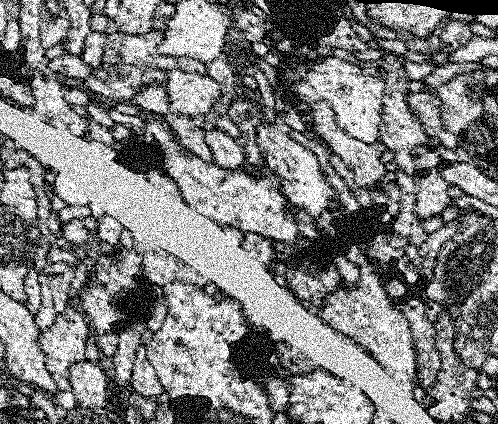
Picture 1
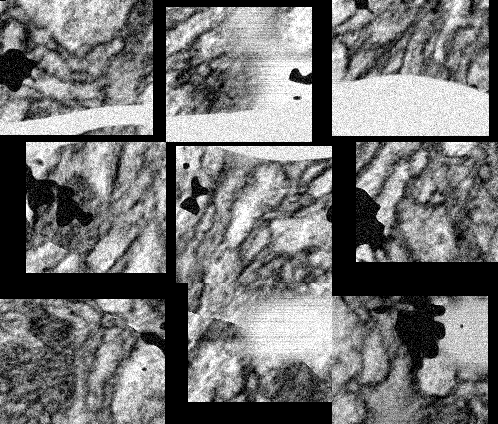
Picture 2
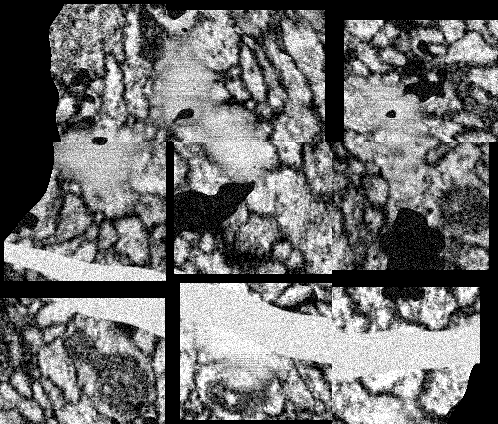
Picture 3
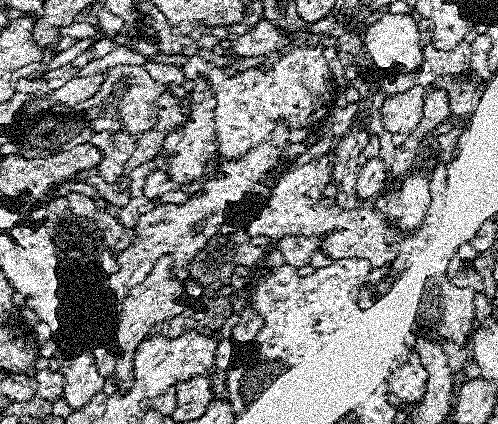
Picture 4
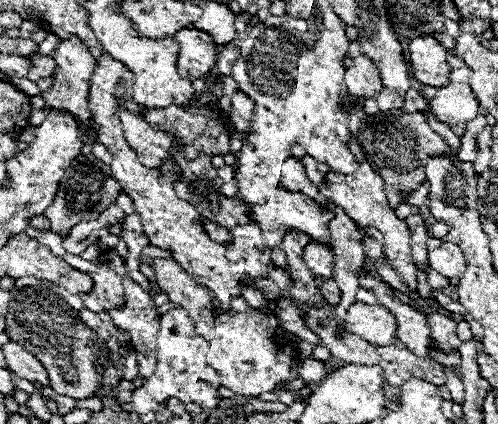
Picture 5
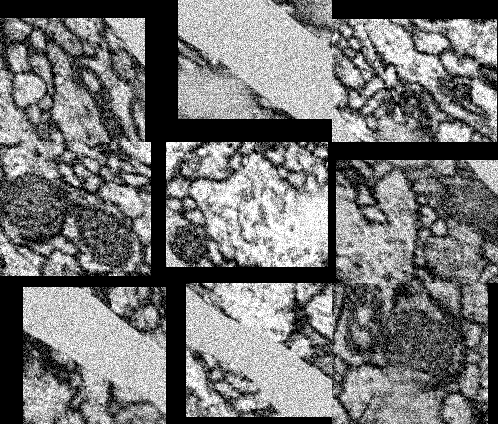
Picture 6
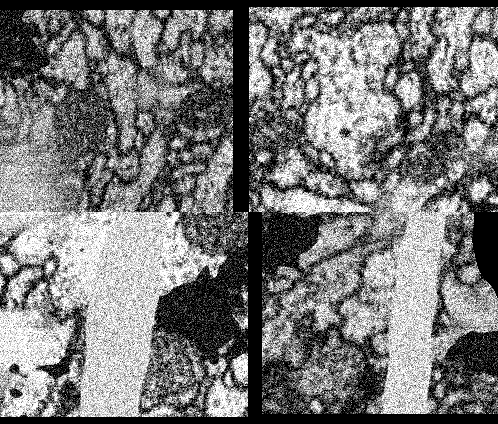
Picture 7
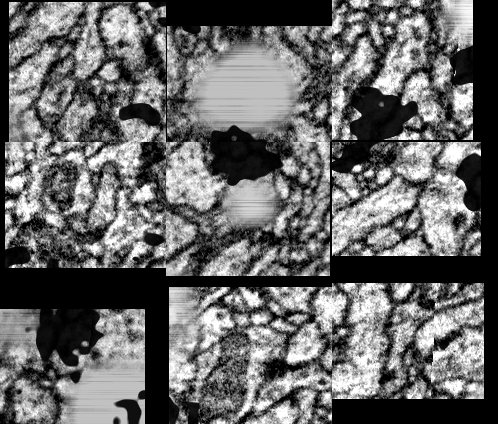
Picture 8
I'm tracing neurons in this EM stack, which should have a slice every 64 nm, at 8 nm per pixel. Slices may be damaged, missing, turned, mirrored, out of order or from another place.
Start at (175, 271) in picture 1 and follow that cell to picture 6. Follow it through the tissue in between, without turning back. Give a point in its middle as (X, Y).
(75, 111)

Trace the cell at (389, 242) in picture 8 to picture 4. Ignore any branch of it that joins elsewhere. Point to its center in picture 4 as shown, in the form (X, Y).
(37, 408)

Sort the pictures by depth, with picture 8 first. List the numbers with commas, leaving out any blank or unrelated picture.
8, 3, 2, 1, 4, 5, 7, 6

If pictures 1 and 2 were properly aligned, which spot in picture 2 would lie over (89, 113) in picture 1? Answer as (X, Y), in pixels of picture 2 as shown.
(422, 43)

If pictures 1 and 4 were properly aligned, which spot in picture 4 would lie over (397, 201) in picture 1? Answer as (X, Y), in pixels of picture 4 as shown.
(152, 186)

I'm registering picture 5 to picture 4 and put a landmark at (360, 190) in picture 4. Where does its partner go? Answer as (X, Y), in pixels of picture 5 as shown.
(313, 254)

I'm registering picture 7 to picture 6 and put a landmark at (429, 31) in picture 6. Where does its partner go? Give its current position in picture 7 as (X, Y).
(132, 124)

